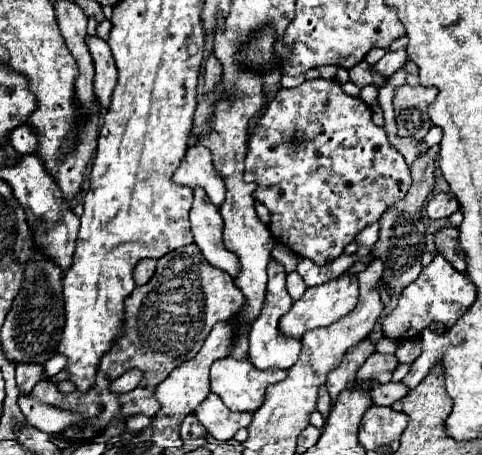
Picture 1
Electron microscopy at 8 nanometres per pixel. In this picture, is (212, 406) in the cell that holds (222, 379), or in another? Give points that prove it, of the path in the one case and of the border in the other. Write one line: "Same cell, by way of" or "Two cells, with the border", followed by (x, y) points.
Two cells, with the border (210, 392), (218, 395), (232, 412), (249, 412), (253, 414)

